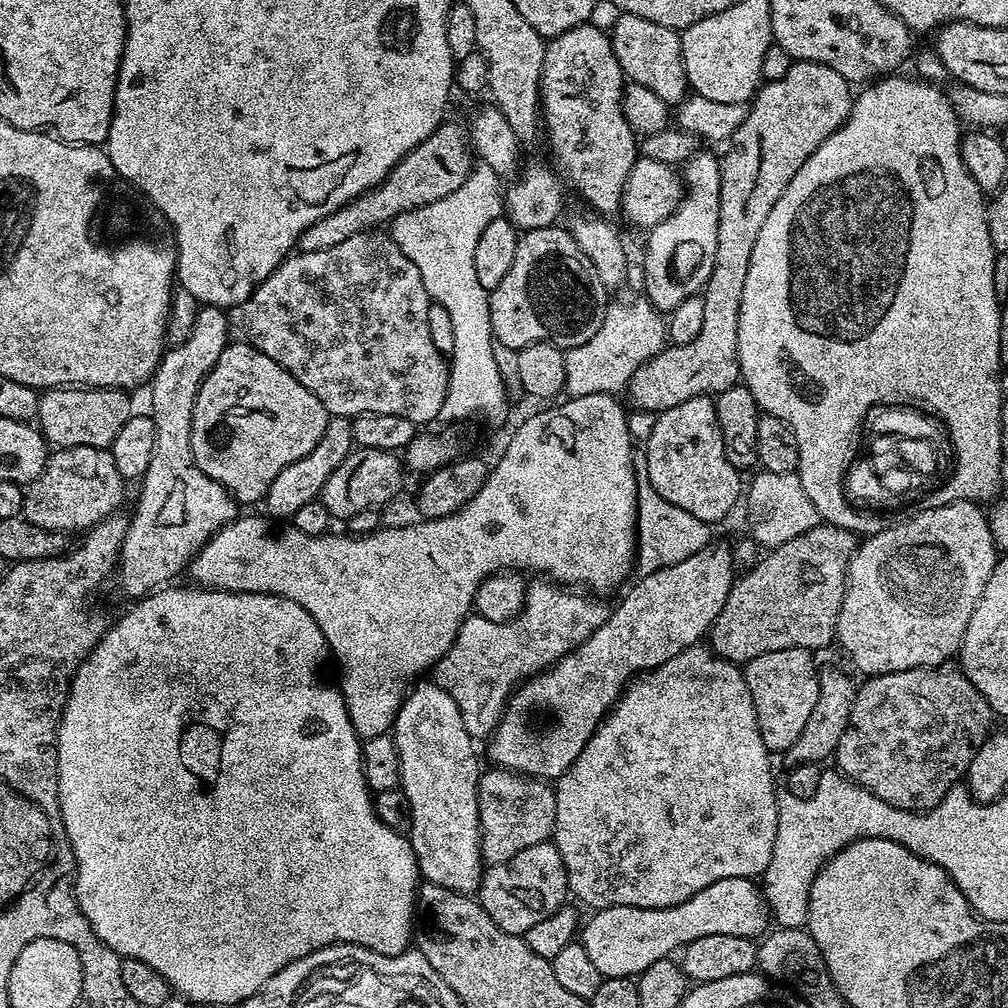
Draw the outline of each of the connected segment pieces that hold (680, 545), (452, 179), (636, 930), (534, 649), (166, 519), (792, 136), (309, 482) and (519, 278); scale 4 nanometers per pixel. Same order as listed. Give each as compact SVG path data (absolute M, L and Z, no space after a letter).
M643 450L632 453L632 465L636 471L636 559L634 572L637 577L654 574L654 570L662 570L666 566L674 566L678 562L686 562L690 554L698 554L713 539L713 529L706 522L694 518L694 514L686 514L682 506L674 506L674 502L666 502L658 490L650 482L650 474L646 470L646 454Z
M451 120L445 121L430 138L424 139L408 152L378 187L352 200L346 207L340 207L334 214L311 224L300 236L299 249L303 252L328 249L356 233L371 231L389 223L404 211L440 201L462 186L473 166L474 156L467 127Z
M751 877L718 879L674 907L606 907L597 909L592 916L590 924L583 925L580 943L603 979L643 975L665 961L675 949L707 935L731 934L757 939L767 933L772 922L763 889Z
M536 578L528 584L528 593L524 596L524 608L512 620L506 622L490 622L490 618L482 618L475 614L469 614L462 622L450 650L437 662L435 668L431 669L431 679L444 688L458 702L458 710L462 714L462 722L466 730L474 738L491 737L492 732L498 726L500 716L504 713L504 705L508 703L509 696L521 682L537 676L539 672L558 663L566 654L570 654L598 626L602 626L608 620L609 605L604 605L603 599L592 594L585 594L580 590L557 584L547 578Z
M200 306L196 309L194 330L190 330L190 338L186 342L169 347L160 358L160 364L152 375L152 409L150 415L154 422L154 455L150 457L150 466L139 485L140 497L136 500L136 509L130 512L126 538L122 542L120 562L114 573L120 579L120 588L131 598L143 598L167 585L179 572L183 573L192 560L206 546L206 542L218 530L237 519L237 501L233 500L227 490L218 482L214 482L198 466L192 457L192 411L198 398L198 390L210 374L214 362L229 344L229 313L222 308Z
M798 60L792 63L790 70L786 70L786 74L782 74L782 78L770 80L761 83L757 93L750 101L750 107L746 116L746 122L742 122L742 126L738 126L738 130L727 141L726 148L728 153L722 156L720 166L720 209L718 210L718 254L714 260L714 270L710 274L708 284L704 287L704 313L705 320L702 321L702 330L698 333L698 338L694 338L694 342L686 344L672 344L666 346L662 351L650 358L645 364L633 374L632 380L626 387L626 395L632 399L632 408L642 411L659 414L670 410L674 406L682 406L682 402L686 402L690 398L698 398L699 396L716 397L722 390L730 390L730 386L734 386L740 380L740 359L738 358L738 312L742 306L742 290L746 287L746 270L750 270L750 254L754 251L754 241L758 239L758 233L762 230L762 225L766 223L766 218L770 215L770 209L774 206L774 202L778 202L778 198L782 198L782 190L786 190L786 186L790 186L790 178L794 178L794 174L798 174L798 170L802 170L802 162L806 162L806 158L810 158L810 154L814 154L814 150L818 150L818 146L822 146L822 142L826 142L826 138L830 138L830 134L837 132L841 126L848 120L848 116L852 113L852 101L854 99L853 85L846 78L842 78L842 74L838 74L838 70L830 70L830 66L822 66L818 62L810 62L809 60Z
M329 416L328 425L318 446L314 446L314 450L310 450L306 458L290 462L290 466L286 466L286 470L282 470L282 474L278 474L278 478L270 482L270 490L262 501L262 507L265 508L263 511L277 522L287 521L294 514L298 514L301 506L306 506L306 502L319 497L320 491L326 486L326 478L330 478L330 474L334 474L334 470L342 466L342 462L353 448L351 419L346 416Z
M567 227L530 228L521 235L518 250L510 271L496 288L491 289L490 322L492 335L499 347L519 350L543 340L556 344L559 348L569 349L582 345L598 333L610 303L610 289L602 286L594 262L582 252L582 246L574 242Z

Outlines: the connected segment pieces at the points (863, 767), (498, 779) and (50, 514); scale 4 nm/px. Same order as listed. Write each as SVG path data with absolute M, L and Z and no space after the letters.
M934 664L930 668L911 668L881 676L870 676L856 689L854 710L842 742L838 742L834 764L848 779L870 790L882 802L911 812L929 812L942 798L967 777L968 767L993 731L992 707L966 678L959 666Z
M489 767L478 786L480 854L485 865L501 864L530 846L545 843L554 830L556 793L551 783L534 776L523 776L508 768Z
M94 446L57 448L49 455L38 479L27 485L22 516L48 532L79 533L113 515L124 500L124 488L126 482L118 474L118 466L114 466L109 449Z

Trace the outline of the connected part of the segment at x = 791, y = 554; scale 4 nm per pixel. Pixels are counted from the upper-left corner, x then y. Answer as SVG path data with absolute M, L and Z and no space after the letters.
M822 522L761 555L757 564L733 583L718 618L712 623L712 651L743 666L758 658L758 654L791 648L817 650L833 643L844 588L848 585L848 567L857 547L858 537L853 532Z

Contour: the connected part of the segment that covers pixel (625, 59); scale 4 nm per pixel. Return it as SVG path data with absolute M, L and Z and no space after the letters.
M621 12L616 24L610 29L610 35L618 62L631 83L646 86L646 90L654 90L654 94L658 94L658 98L662 98L662 102L669 106L675 106L684 99L689 87L680 57L682 46L677 29L658 26L658 22L638 18L638 14Z

